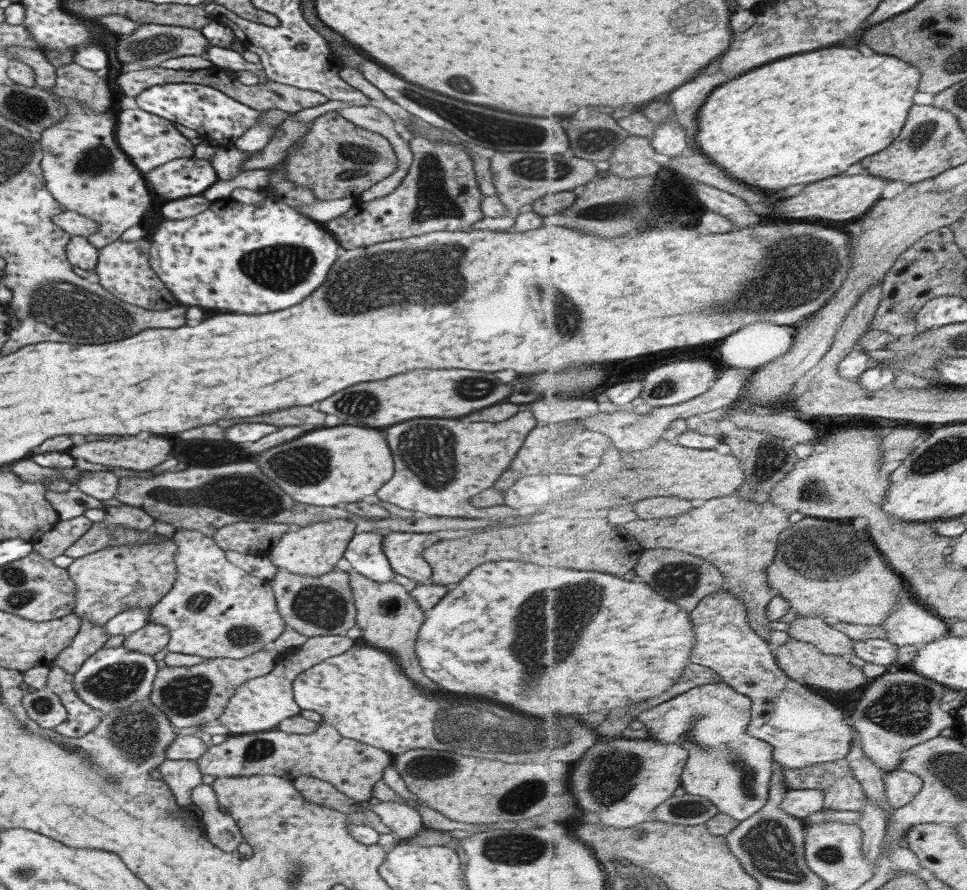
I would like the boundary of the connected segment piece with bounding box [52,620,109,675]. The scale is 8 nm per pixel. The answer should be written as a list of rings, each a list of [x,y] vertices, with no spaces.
[[[80,620],[79,629],[71,643],[63,648],[52,662],[69,675],[73,675],[85,659],[103,648],[108,638],[109,635],[103,631],[103,627],[93,625],[89,620]]]

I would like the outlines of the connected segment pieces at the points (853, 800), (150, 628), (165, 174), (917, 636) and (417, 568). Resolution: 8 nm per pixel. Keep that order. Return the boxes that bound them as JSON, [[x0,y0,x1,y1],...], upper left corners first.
[[825,773,867,812],[121,624,169,657],[143,156,217,202],[882,593,949,647],[381,532,437,585]]

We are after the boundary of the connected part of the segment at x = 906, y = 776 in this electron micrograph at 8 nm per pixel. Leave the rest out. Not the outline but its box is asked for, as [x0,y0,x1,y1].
[884,768,924,809]

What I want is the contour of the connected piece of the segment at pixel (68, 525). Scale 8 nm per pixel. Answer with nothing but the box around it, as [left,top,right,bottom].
[32,515,90,561]

